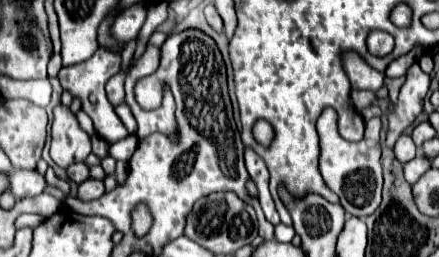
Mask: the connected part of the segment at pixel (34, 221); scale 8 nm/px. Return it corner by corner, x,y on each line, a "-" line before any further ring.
28,213
28,215
20,215
20,217
16,219
16,227
18,227
18,229
20,229
20,227
30,227
30,229
34,229
34,227
38,227
38,223
42,223
42,221
44,221
42,215

